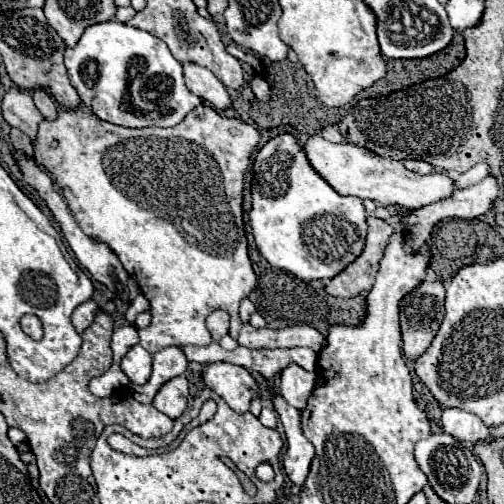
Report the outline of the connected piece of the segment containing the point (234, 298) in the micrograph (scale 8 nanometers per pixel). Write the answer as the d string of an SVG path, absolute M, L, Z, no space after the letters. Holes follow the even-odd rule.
M200 104L198 108L194 108L194 112L190 112L190 116L186 116L186 120L182 120L182 124L176 124L174 128L156 128L156 126L148 126L148 128L140 128L140 130L124 128L124 126L104 122L98 116L94 116L90 110L80 110L80 108L64 110L52 122L42 120L38 138L34 144L34 160L36 160L36 164L44 166L52 174L54 182L62 188L62 196L64 196L68 208L72 210L74 220L80 224L82 232L86 236L90 236L92 240L108 244L110 250L118 256L118 260L126 268L126 272L138 282L142 294L150 300L152 324L138 330L140 346L146 348L150 354L162 350L162 348L168 348L168 346L180 346L180 344L206 346L206 344L210 344L212 336L210 336L210 330L206 328L204 320L216 308L222 308L230 314L230 336L238 338L238 332L242 328L242 322L238 318L238 306L256 286L256 274L252 270L252 262L248 256L248 240L246 240L244 220L242 220L242 190L244 190L244 172L250 164L250 156L256 150L258 142L260 142L260 132L254 126L242 122L240 118L226 118L218 110L210 108L208 104ZM52 140L58 142L56 148L50 148Z

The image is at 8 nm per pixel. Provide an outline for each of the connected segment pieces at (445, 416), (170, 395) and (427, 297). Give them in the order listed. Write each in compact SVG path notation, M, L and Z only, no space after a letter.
M462 408L442 410L442 430L452 434L460 442L478 442L488 436L484 422L476 414Z
M176 376L158 390L154 406L166 416L176 420L186 410L186 398L188 398L188 380L186 376Z
M440 280L420 282L400 302L400 324L404 356L416 360L434 340L444 318L444 284Z

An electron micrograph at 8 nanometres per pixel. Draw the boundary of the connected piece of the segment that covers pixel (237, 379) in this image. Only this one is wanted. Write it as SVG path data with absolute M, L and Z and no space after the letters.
M228 362L208 364L204 382L238 414L248 412L250 402L254 398L260 398L260 386L256 378L250 374L250 370L236 364Z

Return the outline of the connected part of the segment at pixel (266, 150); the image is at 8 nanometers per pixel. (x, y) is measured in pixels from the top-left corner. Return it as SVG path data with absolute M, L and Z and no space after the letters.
M290 132L270 138L256 154L252 164L252 210L250 226L260 254L284 272L290 272L302 280L330 280L342 272L350 262L354 262L364 250L366 240L366 210L360 198L342 196L310 168L302 144Z

